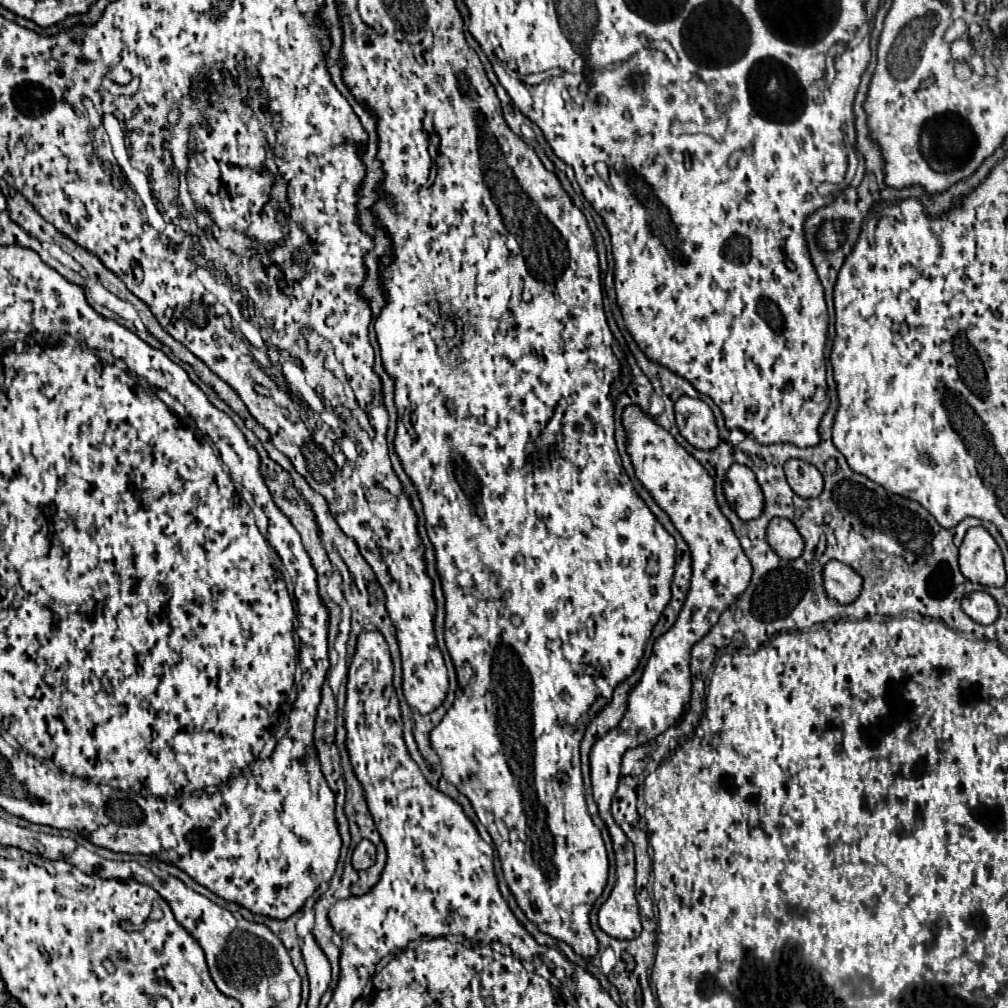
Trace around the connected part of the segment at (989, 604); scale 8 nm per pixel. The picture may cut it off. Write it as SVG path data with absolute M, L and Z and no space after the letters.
M971 592L971 594L967 594L963 598L963 602L961 602L961 608L971 620L975 620L979 624L993 624L997 620L997 616L999 616L997 602L987 592Z

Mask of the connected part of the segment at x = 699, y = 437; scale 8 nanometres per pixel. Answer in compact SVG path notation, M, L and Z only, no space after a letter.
M681 396L675 402L675 422L681 436L695 448L711 450L719 444L719 432L711 408L691 396Z

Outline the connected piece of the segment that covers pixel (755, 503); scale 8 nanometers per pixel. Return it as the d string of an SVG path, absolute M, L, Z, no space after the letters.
M729 466L723 480L723 494L741 520L753 520L763 512L761 486L747 466Z

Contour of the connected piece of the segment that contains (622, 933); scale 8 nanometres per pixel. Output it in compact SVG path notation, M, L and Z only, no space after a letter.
M627 406L623 410L623 426L627 432L627 450L635 468L635 476L639 478L639 482L645 486L645 490L655 498L655 502L661 506L661 510L665 510L665 514L671 518L671 522L675 524L675 528L681 532L683 540L687 542L689 550L691 550L691 586L689 586L689 594L685 598L683 610L679 612L675 624L661 634L655 644L653 644L653 656L649 658L641 680L637 682L637 686L633 686L633 690L629 690L629 706L627 712L623 714L621 722L609 732L605 734L605 738L599 738L593 748L591 748L591 782L593 782L593 796L595 802L599 806L599 816L605 822L605 826L609 828L609 834L613 838L613 848L615 848L615 856L617 856L617 884L611 892L611 896L607 898L607 902L601 906L599 910L599 926L605 934L619 938L619 940L631 940L637 938L637 934L641 934L641 918L639 918L639 904L635 898L635 854L633 854L633 844L629 842L629 838L625 838L623 830L615 824L615 820L611 818L611 800L613 794L617 790L617 782L619 782L619 768L621 768L621 758L625 754L625 750L635 748L639 744L645 744L649 740L653 740L655 736L659 736L661 732L665 732L671 726L677 726L685 712L689 710L689 698L691 698L691 672L689 672L689 652L691 646L695 642L699 642L709 630L711 626L719 620L721 612L725 608L729 608L735 598L749 586L751 582L751 562L745 556L729 520L721 514L717 500L715 500L715 482L709 476L709 472L681 446L675 442L675 438L661 428L653 418L649 418L641 406Z

